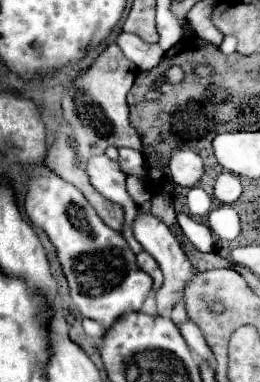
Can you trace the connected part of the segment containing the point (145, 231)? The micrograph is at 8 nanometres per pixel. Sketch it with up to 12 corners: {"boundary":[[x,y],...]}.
{"boundary":[[138,209],[136,241],[164,273],[156,293],[158,309],[184,297],[194,267],[180,241],[154,217]]}

